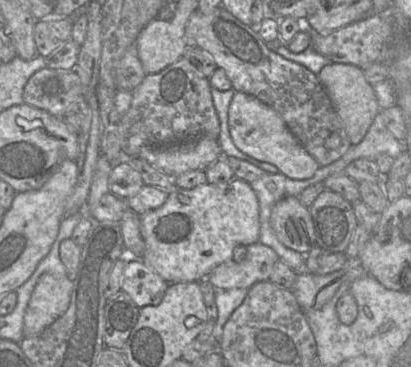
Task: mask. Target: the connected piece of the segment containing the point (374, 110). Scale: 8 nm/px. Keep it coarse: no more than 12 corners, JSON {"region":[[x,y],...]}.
{"region":[[331,63],[318,78],[358,144],[381,110],[364,71]]}

